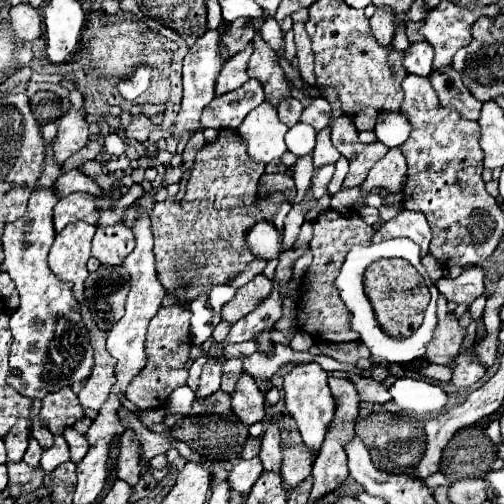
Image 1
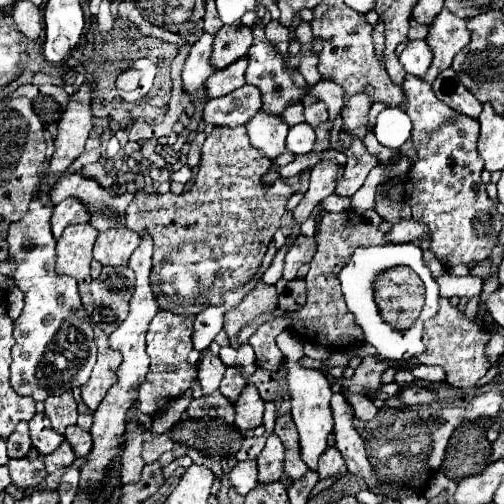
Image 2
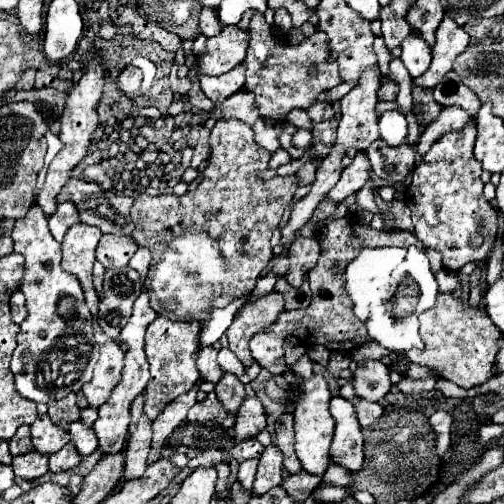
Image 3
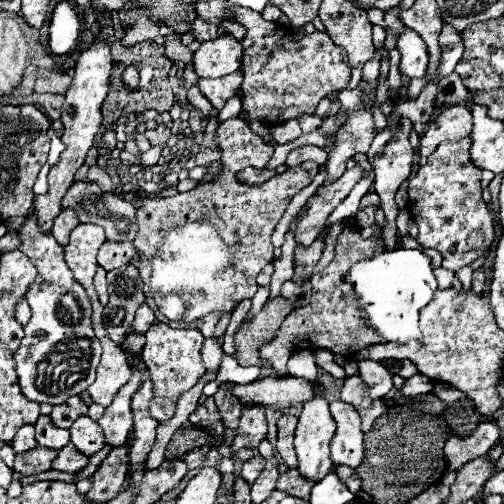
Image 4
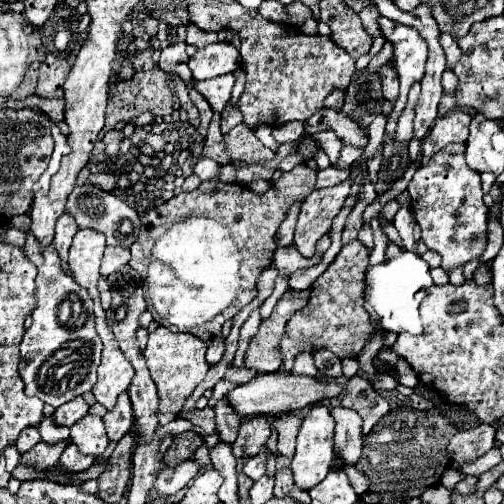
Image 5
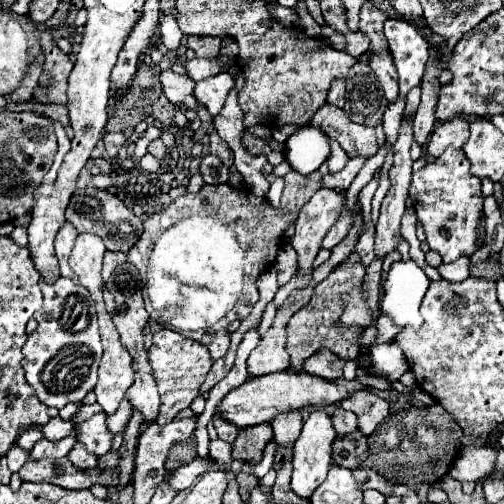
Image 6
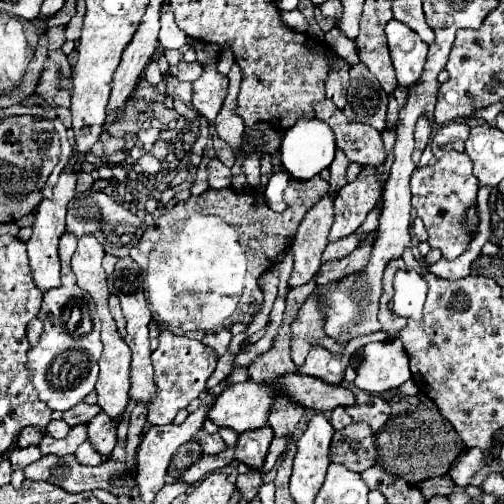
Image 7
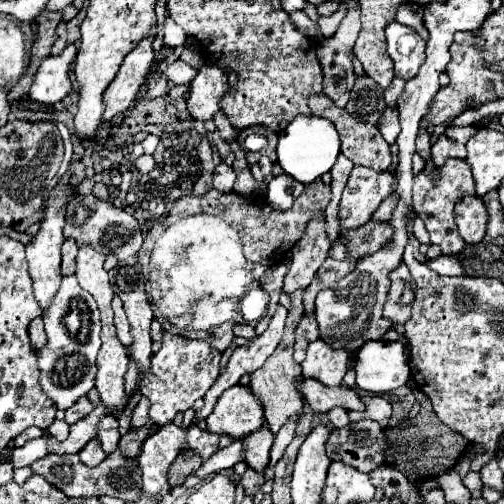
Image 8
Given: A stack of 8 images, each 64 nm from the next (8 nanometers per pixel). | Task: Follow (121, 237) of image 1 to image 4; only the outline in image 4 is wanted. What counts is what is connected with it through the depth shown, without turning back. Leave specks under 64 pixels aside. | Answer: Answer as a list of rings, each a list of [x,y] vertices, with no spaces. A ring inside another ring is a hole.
[[[106,240],[98,252],[98,264],[104,270],[114,270],[114,268],[130,264],[134,254],[136,254],[136,248],[132,242],[110,242],[110,240]]]

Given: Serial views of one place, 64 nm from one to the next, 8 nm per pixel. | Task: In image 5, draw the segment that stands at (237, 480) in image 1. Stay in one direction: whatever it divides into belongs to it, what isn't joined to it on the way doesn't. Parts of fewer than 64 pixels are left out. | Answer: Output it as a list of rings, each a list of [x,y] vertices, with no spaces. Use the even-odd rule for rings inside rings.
[[[264,448],[260,454],[256,454],[256,456],[252,456],[252,458],[246,460],[246,464],[244,464],[244,474],[246,474],[248,478],[252,478],[254,482],[260,480],[260,478],[266,474],[266,448]]]

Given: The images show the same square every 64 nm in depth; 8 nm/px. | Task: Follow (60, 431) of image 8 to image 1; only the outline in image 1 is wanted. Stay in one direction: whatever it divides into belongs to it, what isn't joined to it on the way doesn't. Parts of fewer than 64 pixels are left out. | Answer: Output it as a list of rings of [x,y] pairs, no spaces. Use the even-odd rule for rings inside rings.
[[[34,418],[34,422],[32,422],[32,436],[40,442],[42,448],[52,446],[52,434],[50,434],[50,430],[42,424],[40,418]]]

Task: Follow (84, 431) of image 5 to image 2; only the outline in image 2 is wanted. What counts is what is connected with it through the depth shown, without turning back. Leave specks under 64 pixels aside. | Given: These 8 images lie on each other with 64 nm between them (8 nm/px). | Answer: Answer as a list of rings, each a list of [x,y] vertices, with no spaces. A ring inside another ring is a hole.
[[[68,426],[66,432],[64,432],[64,436],[66,436],[66,440],[70,442],[76,458],[84,458],[84,456],[90,452],[90,448],[92,448],[92,438],[90,438],[88,432],[80,430],[78,426]]]

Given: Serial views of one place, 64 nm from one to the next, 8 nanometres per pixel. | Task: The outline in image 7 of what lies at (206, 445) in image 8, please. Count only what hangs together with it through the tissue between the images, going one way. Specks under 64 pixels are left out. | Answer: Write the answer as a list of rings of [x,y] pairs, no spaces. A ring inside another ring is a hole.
[[[200,430],[196,434],[196,438],[198,438],[200,446],[202,446],[202,454],[220,454],[220,452],[226,450],[226,444],[218,434],[208,434],[208,432]]]

